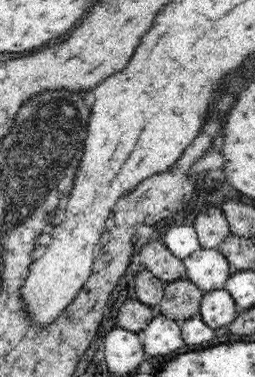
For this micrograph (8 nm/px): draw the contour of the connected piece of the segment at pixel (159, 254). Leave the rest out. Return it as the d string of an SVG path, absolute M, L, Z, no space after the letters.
M161 239L144 244L138 255L145 269L160 281L176 281L187 275L183 260L176 257L164 243L162 244Z

